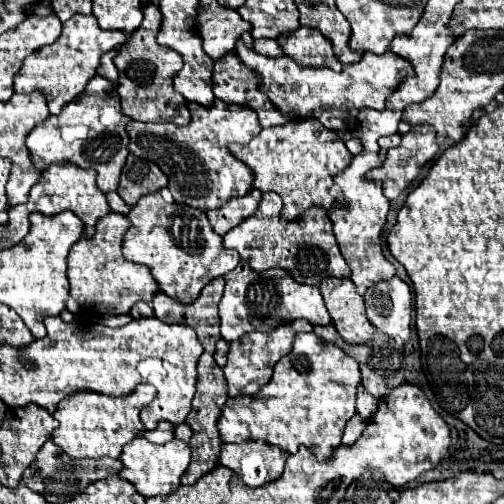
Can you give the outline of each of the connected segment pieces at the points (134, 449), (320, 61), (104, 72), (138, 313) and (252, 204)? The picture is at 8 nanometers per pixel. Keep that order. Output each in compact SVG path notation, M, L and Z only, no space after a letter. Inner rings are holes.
M136 436L122 450L120 460L122 460L124 468L120 470L120 476L124 480L132 482L136 486L136 490L140 494L144 494L146 498L152 498L156 494L170 494L172 490L176 490L180 486L180 476L188 468L190 458L192 458L192 450L188 450L188 442L184 442L184 440L172 438L170 442L156 446L156 444L150 444L144 436Z
M300 26L290 34L280 34L276 42L282 46L286 56L294 58L302 66L326 66L336 72L342 70L342 64L332 50L332 42L328 42L328 38L324 38L318 30Z
M118 50L102 56L102 64L100 64L100 68L98 68L98 74L100 74L100 76L110 78L110 80L112 80L112 78L118 80L118 70L116 70L116 66L114 66L114 62L112 62L112 58L114 58L116 52L118 52Z
M136 302L136 306L132 306L130 310L130 316L136 320L136 318L146 318L146 316L154 316L154 310L150 304L146 302Z
M254 188L244 198L234 198L226 202L220 210L208 210L206 214L208 214L210 226L216 230L216 234L224 236L228 230L244 222L248 216L252 216L258 210L260 200L262 200L262 192Z

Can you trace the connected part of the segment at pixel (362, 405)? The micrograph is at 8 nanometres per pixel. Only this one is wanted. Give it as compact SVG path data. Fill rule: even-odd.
M358 386L358 396L356 396L356 412L364 416L366 420L376 412L376 398L364 390L364 386Z

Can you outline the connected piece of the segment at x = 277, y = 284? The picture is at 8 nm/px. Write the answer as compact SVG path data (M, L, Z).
M240 262L232 272L224 274L224 278L226 288L220 300L220 320L222 338L226 342L232 342L250 332L272 332L282 322L292 322L296 318L306 318L310 324L332 322L320 290L296 282L286 270L270 268L264 272L254 272L246 262Z

